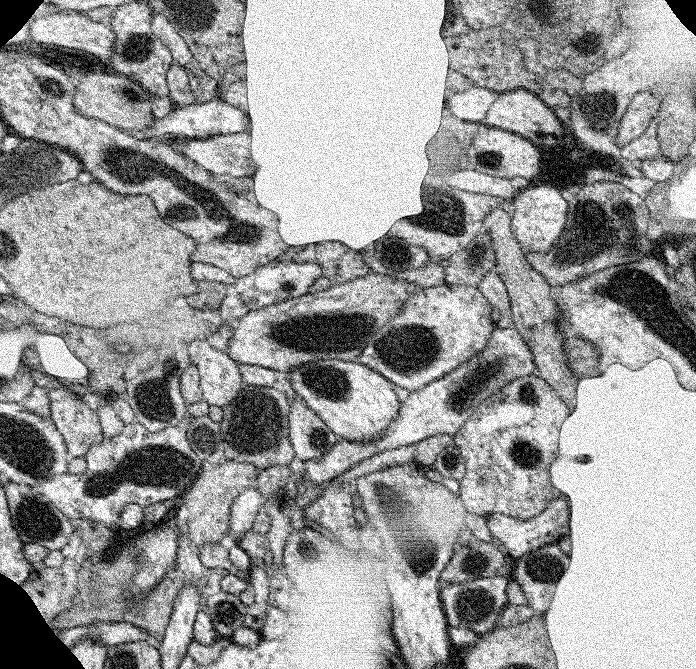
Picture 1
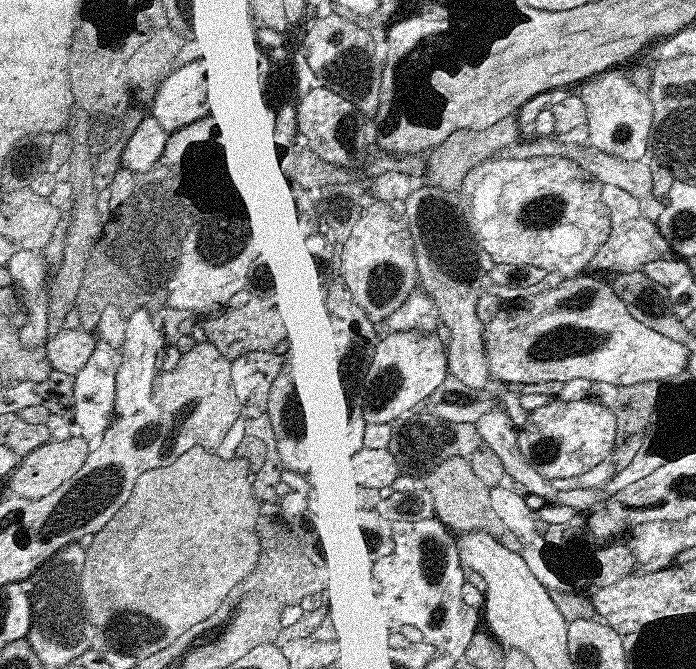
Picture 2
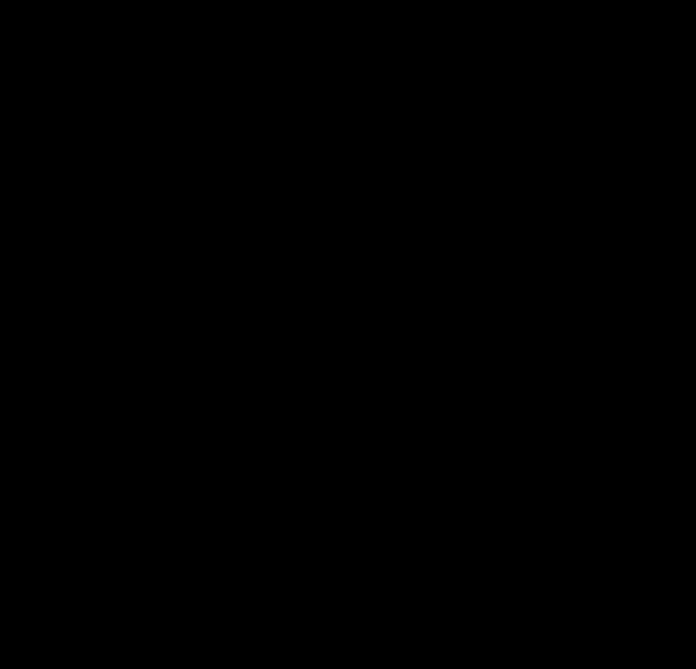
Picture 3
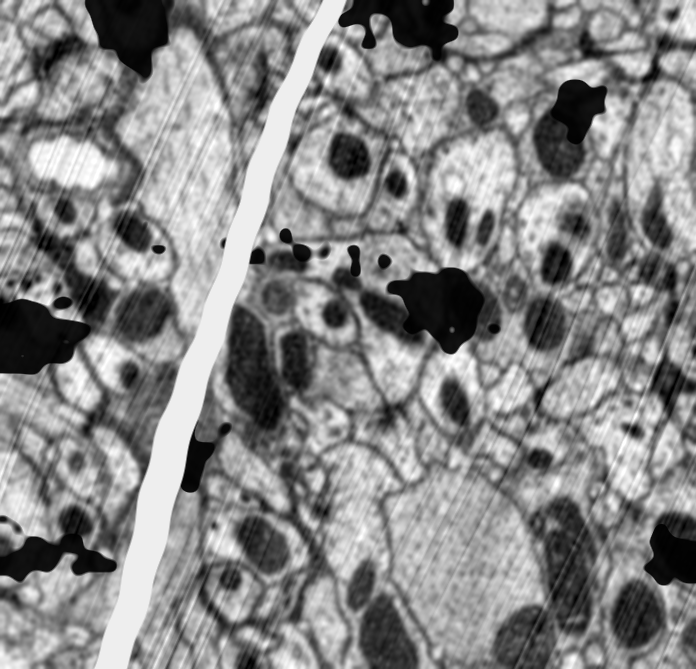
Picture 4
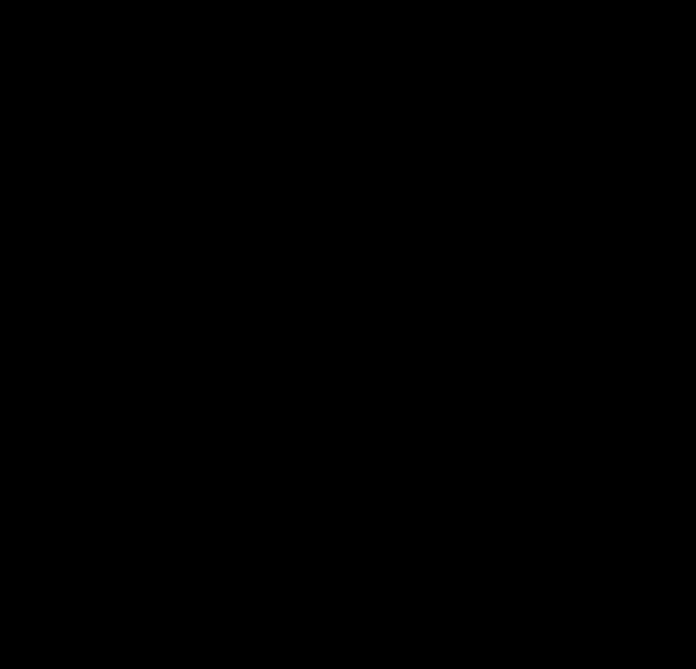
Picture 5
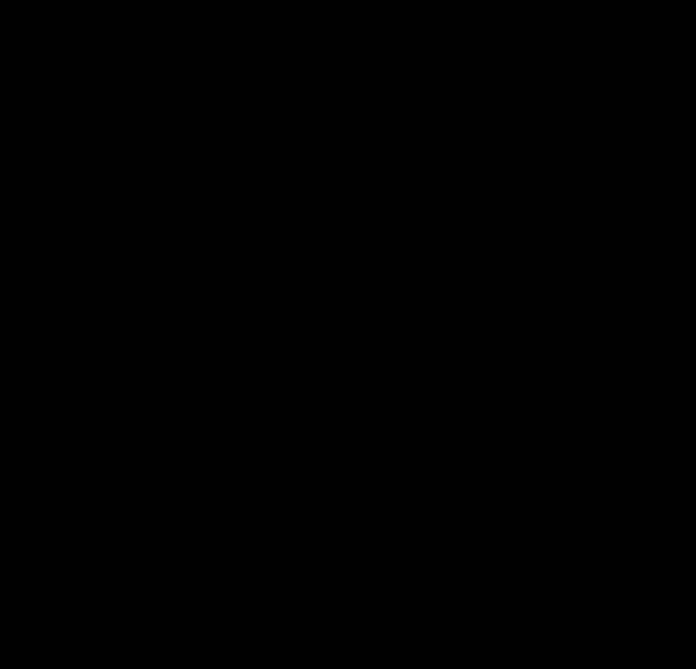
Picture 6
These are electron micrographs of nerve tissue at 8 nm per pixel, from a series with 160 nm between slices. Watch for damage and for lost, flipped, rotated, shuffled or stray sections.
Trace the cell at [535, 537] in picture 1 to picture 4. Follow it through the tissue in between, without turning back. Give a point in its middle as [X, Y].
[415, 108]

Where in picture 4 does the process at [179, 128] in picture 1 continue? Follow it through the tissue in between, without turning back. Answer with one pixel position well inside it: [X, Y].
[272, 547]

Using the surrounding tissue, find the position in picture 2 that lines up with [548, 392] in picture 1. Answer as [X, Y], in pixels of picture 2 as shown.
[488, 165]

